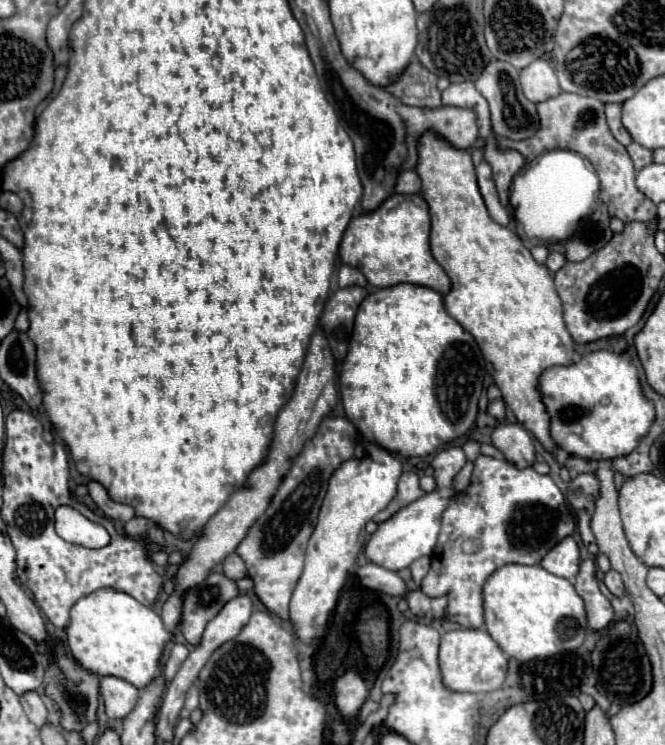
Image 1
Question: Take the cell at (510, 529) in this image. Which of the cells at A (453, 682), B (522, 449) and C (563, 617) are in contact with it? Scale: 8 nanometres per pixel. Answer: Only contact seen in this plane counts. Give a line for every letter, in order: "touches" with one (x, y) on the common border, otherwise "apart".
A: touches (470, 628)
B: touches (519, 468)
C: touches (491, 574)

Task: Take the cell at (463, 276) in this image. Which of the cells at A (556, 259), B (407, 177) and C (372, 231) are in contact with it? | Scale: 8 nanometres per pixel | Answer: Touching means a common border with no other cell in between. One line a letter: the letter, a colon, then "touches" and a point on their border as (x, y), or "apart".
A: touches (548, 269)
B: touches (419, 178)
C: touches (429, 244)

